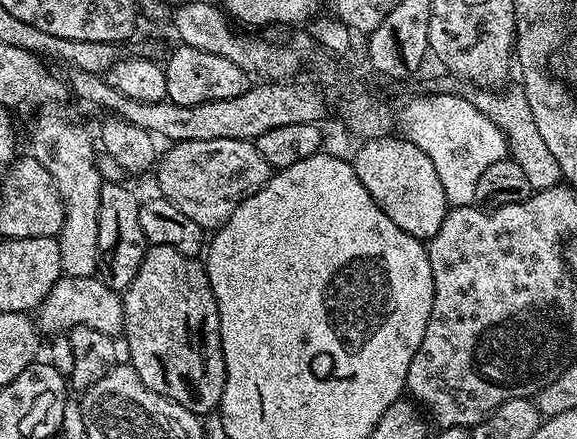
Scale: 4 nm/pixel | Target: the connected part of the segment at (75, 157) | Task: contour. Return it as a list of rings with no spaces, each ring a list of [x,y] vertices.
[[[42,111],[30,133],[29,156],[34,157],[48,175],[52,175],[62,200],[64,219],[58,232],[60,263],[67,277],[92,277],[98,272],[98,212],[104,184],[96,162],[96,141],[78,121],[62,113]]]

